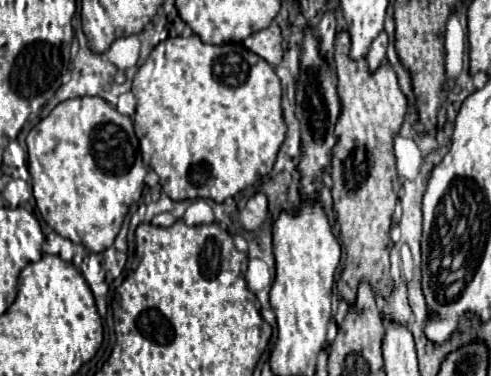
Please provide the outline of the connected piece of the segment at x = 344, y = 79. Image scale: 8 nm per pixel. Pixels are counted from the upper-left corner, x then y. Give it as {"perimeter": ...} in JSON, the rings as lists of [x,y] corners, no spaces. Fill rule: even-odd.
{"perimeter":[[[343,30],[335,38],[335,72],[341,114],[335,126],[337,144],[331,150],[331,194],[337,224],[341,228],[339,238],[347,250],[347,262],[337,282],[337,290],[339,296],[353,306],[355,290],[361,280],[367,280],[381,298],[389,298],[393,292],[393,280],[389,276],[389,252],[393,242],[389,230],[393,224],[397,192],[401,188],[395,172],[393,138],[401,130],[407,100],[399,90],[397,76],[389,62],[383,62],[381,68],[371,74],[365,60],[349,60],[349,48],[351,40]]]}

